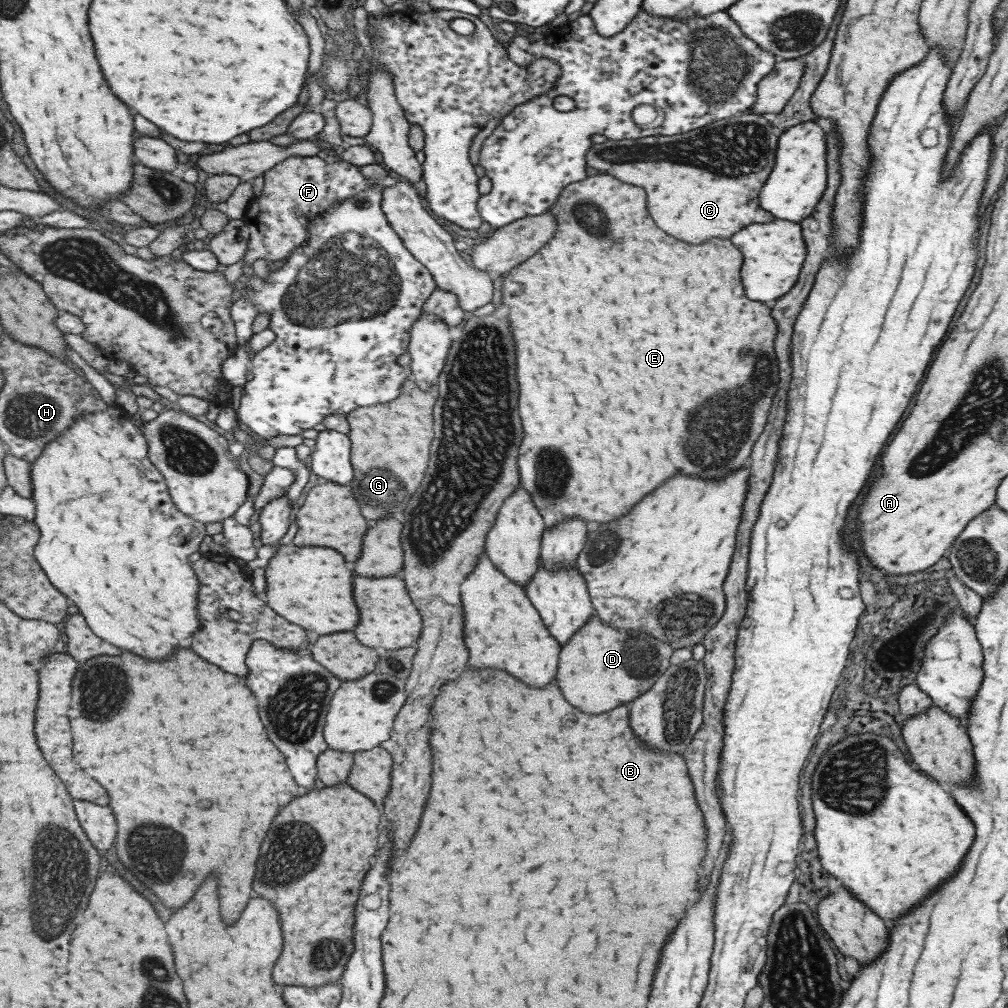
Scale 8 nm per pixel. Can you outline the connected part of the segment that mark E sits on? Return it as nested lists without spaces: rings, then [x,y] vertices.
[[[605,173],[585,177],[575,184],[567,184],[555,202],[557,204],[548,210],[559,224],[557,230],[539,252],[534,252],[533,256],[506,272],[500,290],[501,302],[507,306],[507,320],[511,320],[511,336],[515,340],[519,416],[523,432],[527,434],[521,440],[517,456],[521,488],[528,495],[531,494],[532,503],[539,511],[545,529],[575,516],[585,522],[599,524],[615,520],[625,514],[625,510],[631,508],[637,500],[641,500],[641,496],[657,488],[659,482],[667,480],[673,474],[689,474],[715,480],[739,466],[744,467],[753,443],[765,427],[778,382],[778,362],[773,346],[776,322],[770,315],[770,305],[745,298],[739,278],[741,254],[729,240],[719,238],[709,240],[707,244],[685,244],[667,236],[649,218],[645,210],[645,192]]]

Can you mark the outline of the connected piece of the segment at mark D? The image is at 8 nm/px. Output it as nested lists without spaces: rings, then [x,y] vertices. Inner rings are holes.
[[[593,614],[586,623],[583,623],[583,628],[579,628],[560,647],[555,682],[559,684],[563,698],[567,698],[571,706],[575,706],[585,714],[599,714],[615,708],[617,704],[631,702],[636,696],[642,695],[670,665],[671,653],[672,648],[666,642],[655,639],[653,635],[615,630]]]

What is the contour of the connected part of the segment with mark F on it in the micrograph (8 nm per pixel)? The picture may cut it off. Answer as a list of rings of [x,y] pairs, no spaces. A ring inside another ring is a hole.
[[[324,154],[317,156],[291,156],[282,163],[277,164],[264,174],[264,188],[258,198],[255,198],[248,206],[243,219],[249,228],[249,246],[247,254],[242,260],[242,276],[249,280],[254,278],[253,262],[263,258],[268,264],[279,265],[289,259],[293,252],[302,247],[310,239],[311,224],[319,220],[335,203],[351,199],[363,191],[371,190],[374,185],[367,182],[367,176],[362,172],[359,165],[339,159],[328,159]]]

